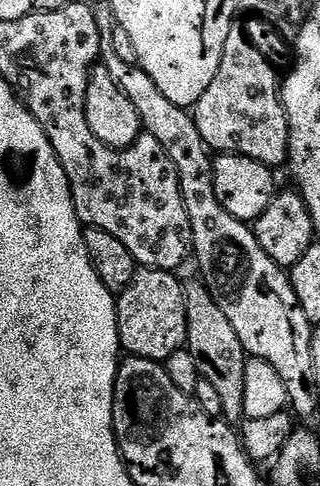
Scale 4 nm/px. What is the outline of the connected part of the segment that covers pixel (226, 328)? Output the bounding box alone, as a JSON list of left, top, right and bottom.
[185,279,249,426]

